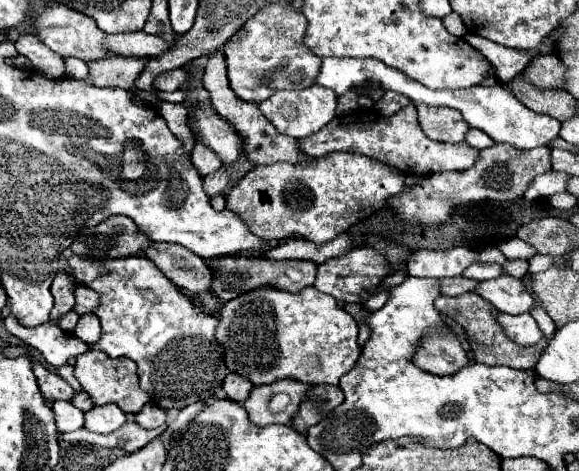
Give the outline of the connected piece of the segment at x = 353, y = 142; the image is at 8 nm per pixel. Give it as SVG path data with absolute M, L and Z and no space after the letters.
M408 103L404 109L394 113L392 117L382 117L378 111L364 109L350 115L338 115L328 125L324 125L318 133L300 139L300 147L310 157L324 157L334 151L362 153L384 165L396 167L404 175L432 175L440 171L464 171L474 165L478 159L478 149L468 143L438 143L424 135L418 125L416 107Z

